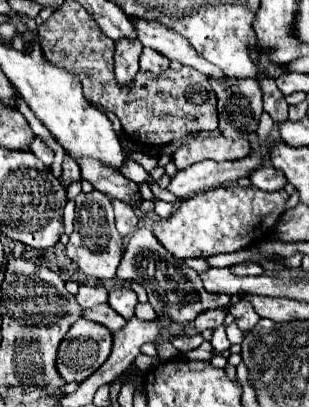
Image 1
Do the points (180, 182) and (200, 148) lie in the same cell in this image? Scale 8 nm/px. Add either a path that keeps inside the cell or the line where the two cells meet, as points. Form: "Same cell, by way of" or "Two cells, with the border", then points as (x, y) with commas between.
Two cells, with the border (179, 170), (187, 169), (187, 167), (204, 160), (218, 162), (241, 160), (252, 152)

